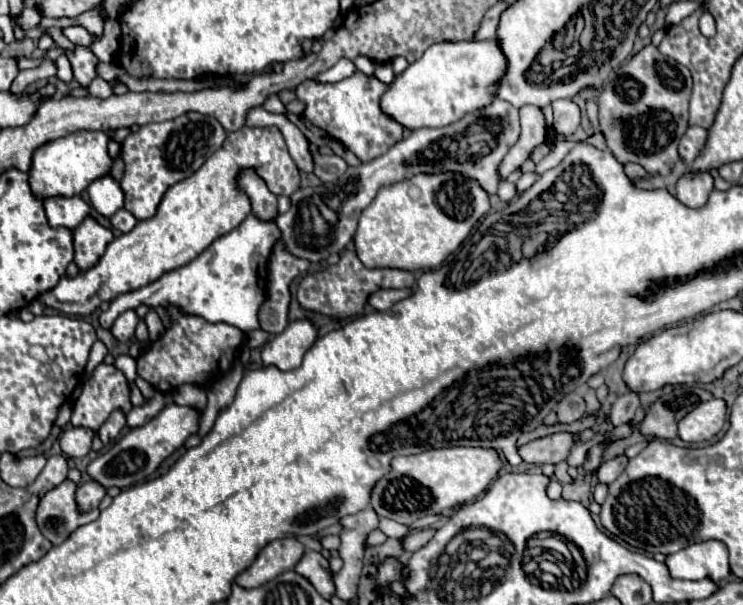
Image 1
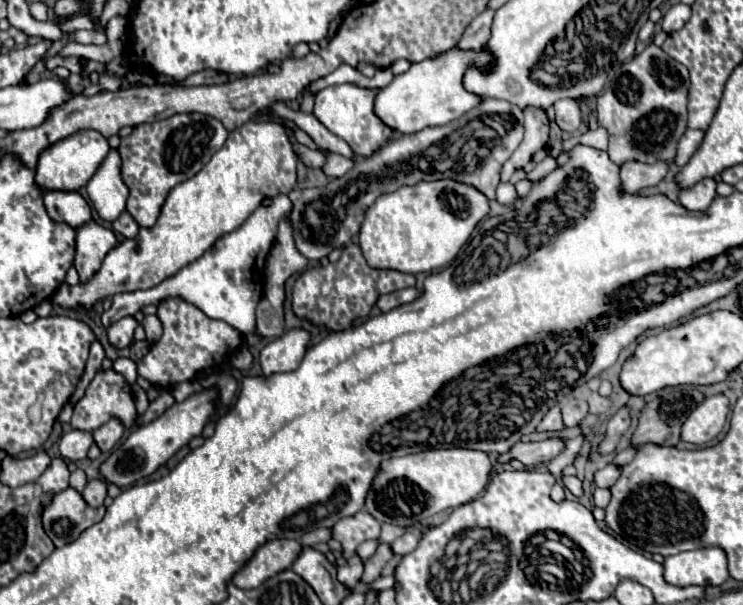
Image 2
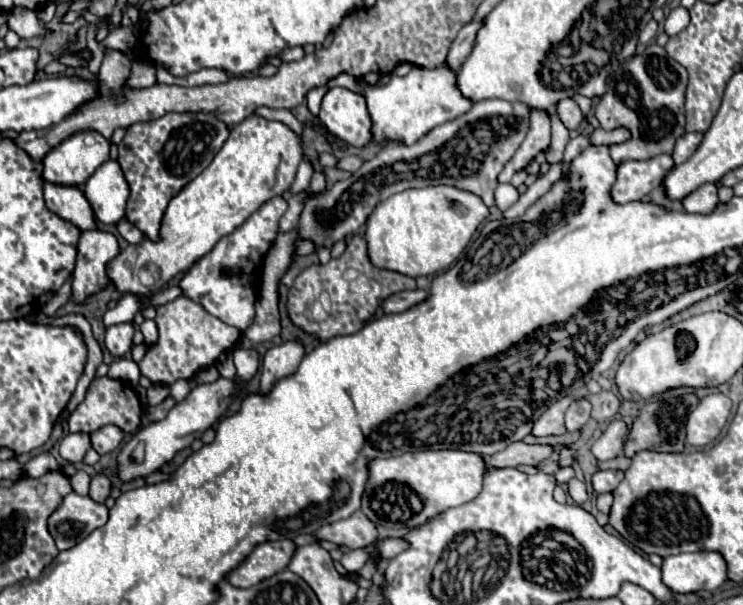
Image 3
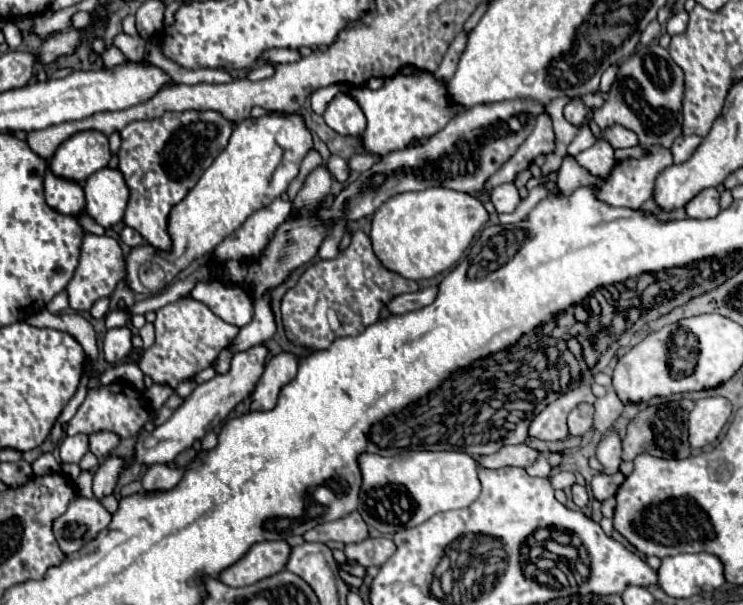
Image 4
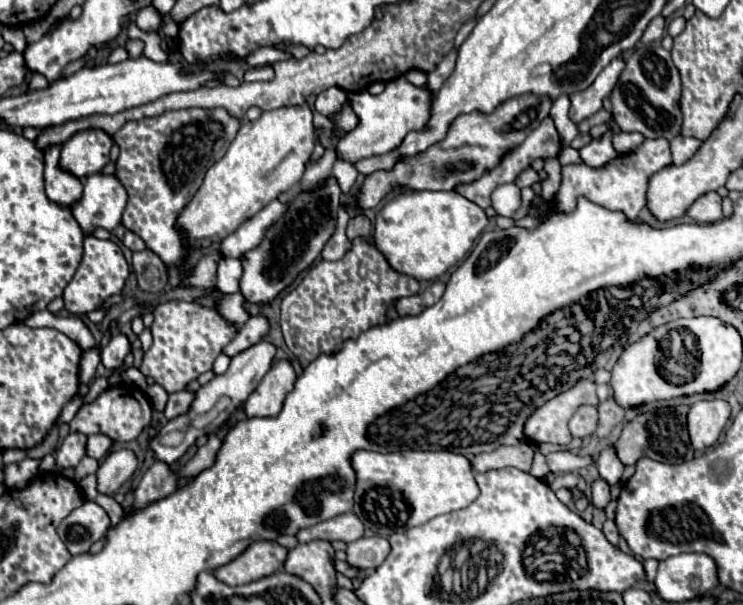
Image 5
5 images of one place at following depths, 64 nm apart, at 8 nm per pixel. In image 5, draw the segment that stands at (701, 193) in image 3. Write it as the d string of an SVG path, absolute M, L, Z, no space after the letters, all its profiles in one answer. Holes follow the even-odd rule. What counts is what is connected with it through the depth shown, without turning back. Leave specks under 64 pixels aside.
M706 192L704 196L700 196L690 208L688 208L688 216L700 224L706 222L714 222L722 218L722 208L720 208L720 194L718 192Z

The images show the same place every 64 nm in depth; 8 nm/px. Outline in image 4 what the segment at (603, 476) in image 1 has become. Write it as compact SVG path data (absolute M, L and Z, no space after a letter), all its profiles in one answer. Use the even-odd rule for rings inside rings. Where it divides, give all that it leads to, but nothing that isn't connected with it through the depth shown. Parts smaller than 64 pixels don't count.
M600 472L600 474L596 474L592 478L590 486L592 486L592 492L594 492L596 500L606 500L606 498L610 498L610 496L616 494L616 490L620 488L622 482L624 482L624 474L622 472L616 472L612 476Z

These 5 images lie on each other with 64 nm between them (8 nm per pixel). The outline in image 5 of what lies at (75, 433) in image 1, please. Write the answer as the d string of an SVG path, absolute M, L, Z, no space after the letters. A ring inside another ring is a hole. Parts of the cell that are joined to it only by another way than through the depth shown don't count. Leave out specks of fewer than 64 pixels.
M78 432L68 434L56 452L56 466L60 470L78 466L78 462L82 460L84 454L86 454L86 436L78 434Z

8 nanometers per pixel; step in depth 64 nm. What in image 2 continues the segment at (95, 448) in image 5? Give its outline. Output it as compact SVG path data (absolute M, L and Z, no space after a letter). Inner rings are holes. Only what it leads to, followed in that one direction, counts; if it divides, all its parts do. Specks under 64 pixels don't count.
M112 418L112 420L108 420L104 426L100 426L98 430L94 430L92 434L94 434L94 440L98 442L100 450L102 450L102 452L108 452L108 450L112 450L112 448L118 444L118 440L122 438L124 426L120 424L120 420Z

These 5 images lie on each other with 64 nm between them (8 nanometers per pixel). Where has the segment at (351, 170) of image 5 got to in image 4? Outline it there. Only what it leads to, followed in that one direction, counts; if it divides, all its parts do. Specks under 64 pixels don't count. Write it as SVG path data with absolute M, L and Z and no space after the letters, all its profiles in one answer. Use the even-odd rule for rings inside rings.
M330 156L328 158L328 170L344 184L346 178L348 178L348 166L346 166L346 160L340 158L340 156Z

